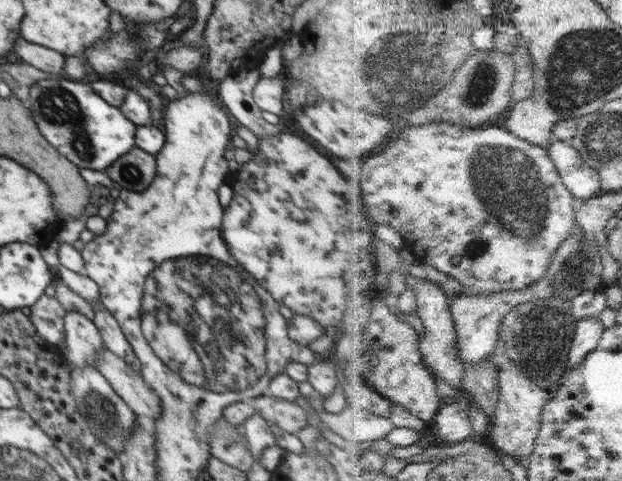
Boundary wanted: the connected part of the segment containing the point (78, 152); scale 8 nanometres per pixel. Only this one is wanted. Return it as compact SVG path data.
M65 79L37 81L31 87L29 108L41 135L78 168L105 170L117 157L135 147L135 125L85 83Z

